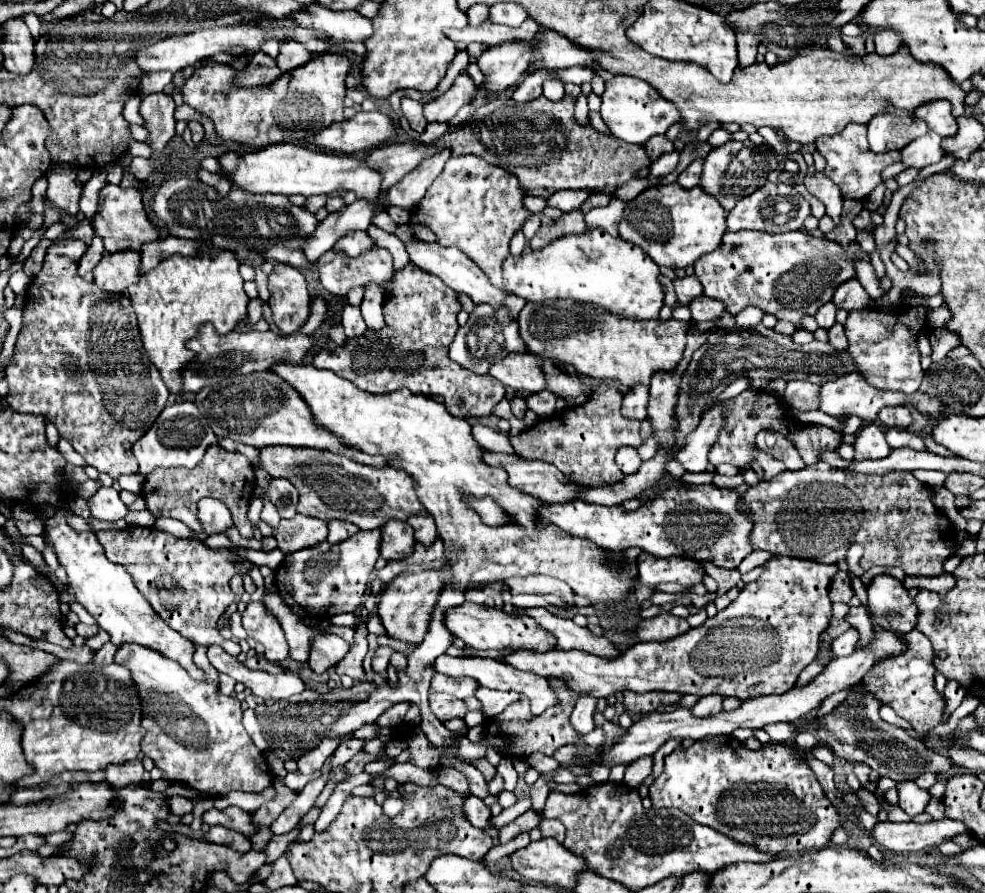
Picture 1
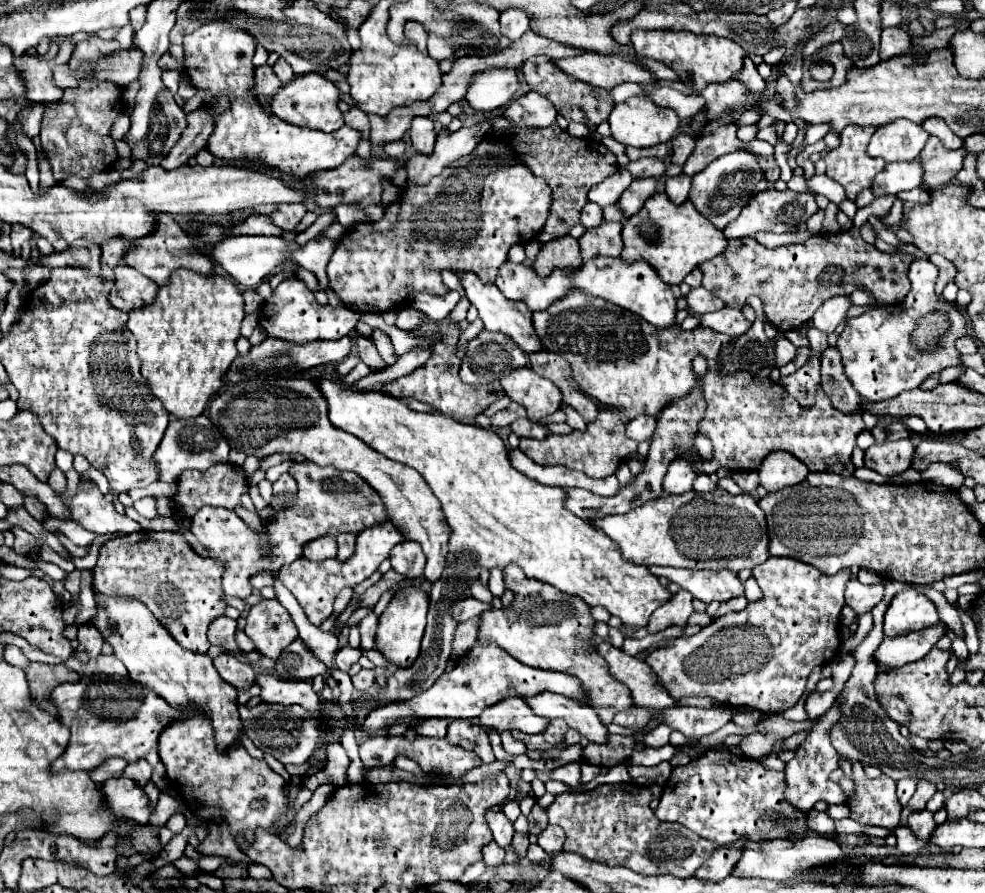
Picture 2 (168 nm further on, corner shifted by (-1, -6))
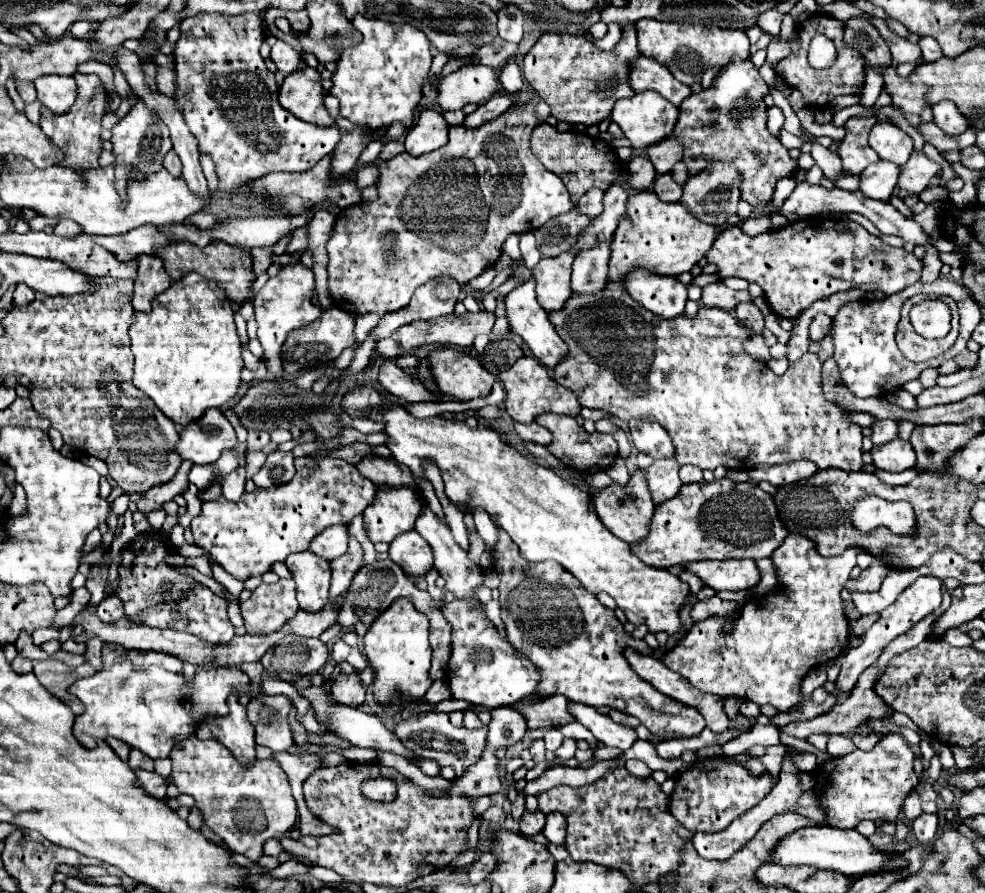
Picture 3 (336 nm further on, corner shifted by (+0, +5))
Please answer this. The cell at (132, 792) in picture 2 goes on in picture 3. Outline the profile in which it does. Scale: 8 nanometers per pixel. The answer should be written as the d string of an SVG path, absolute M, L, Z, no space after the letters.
M136 770L136 784L140 786L140 790L144 790L146 794L162 800L166 796L166 778L158 776L156 772L146 772L146 770Z

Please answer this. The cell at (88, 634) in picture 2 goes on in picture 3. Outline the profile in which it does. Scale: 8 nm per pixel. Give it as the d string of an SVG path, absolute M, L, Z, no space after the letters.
M98 637L90 638L86 642L86 662L92 665L97 672L102 670L102 646Z

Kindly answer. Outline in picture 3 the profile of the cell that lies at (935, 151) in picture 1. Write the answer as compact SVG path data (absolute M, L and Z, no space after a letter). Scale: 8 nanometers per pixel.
M878 160L860 174L860 192L864 192L868 198L886 202L892 196L894 186L898 184L898 176L900 176L898 164Z

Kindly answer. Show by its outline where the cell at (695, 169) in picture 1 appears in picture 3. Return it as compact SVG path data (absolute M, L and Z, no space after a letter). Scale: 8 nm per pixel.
M672 172L660 174L654 182L654 192L664 202L678 202L682 198L682 186L672 178Z

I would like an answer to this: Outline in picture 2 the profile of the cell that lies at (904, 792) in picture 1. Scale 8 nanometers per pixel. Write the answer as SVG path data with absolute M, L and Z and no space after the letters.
M927 809L925 811L917 811L909 817L909 827L911 831L921 839L921 841L929 841L929 835L933 835L937 823L933 819L933 813L929 813Z

